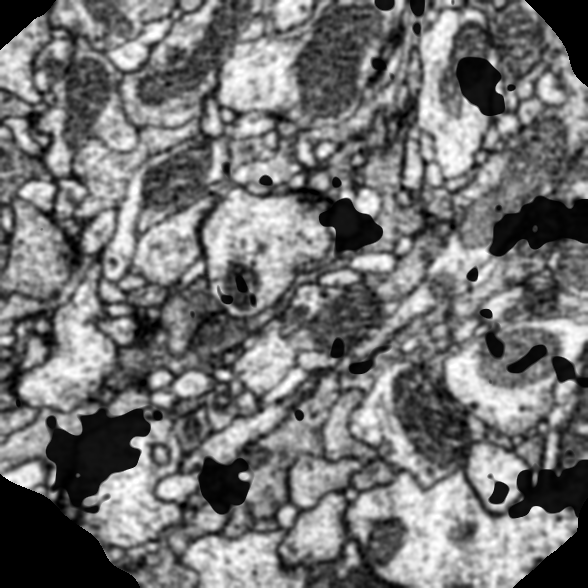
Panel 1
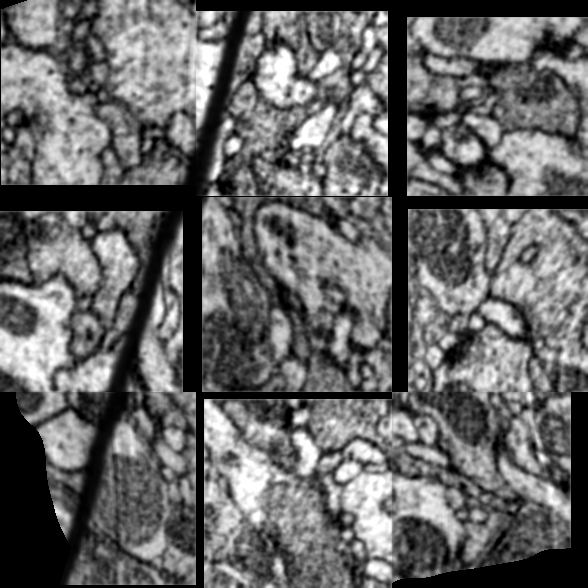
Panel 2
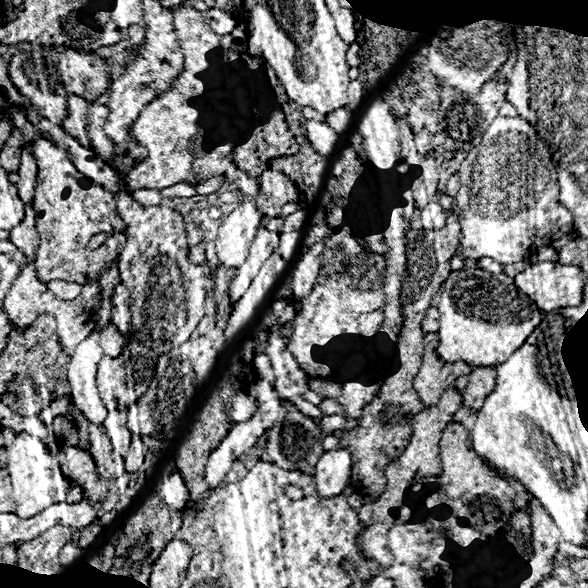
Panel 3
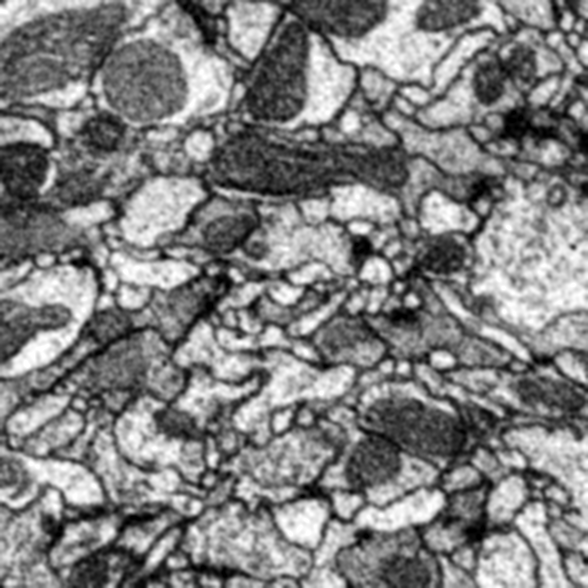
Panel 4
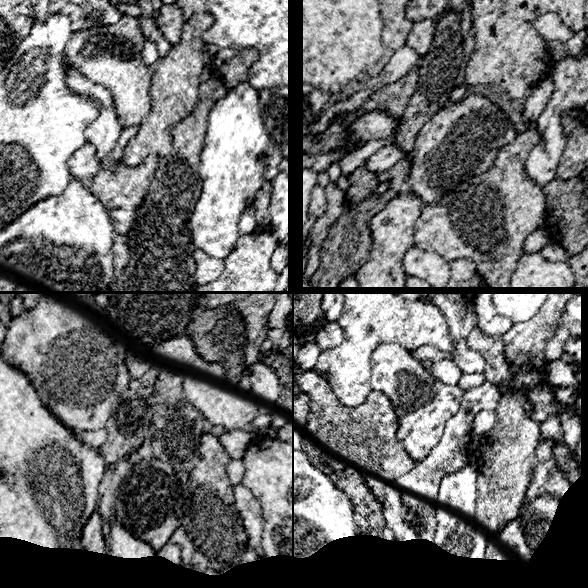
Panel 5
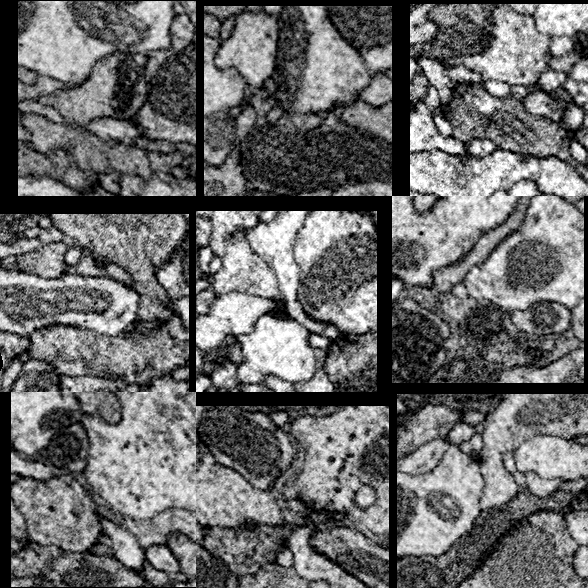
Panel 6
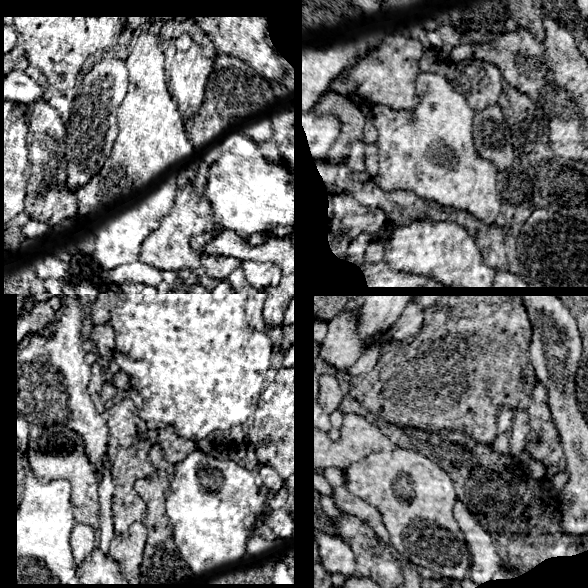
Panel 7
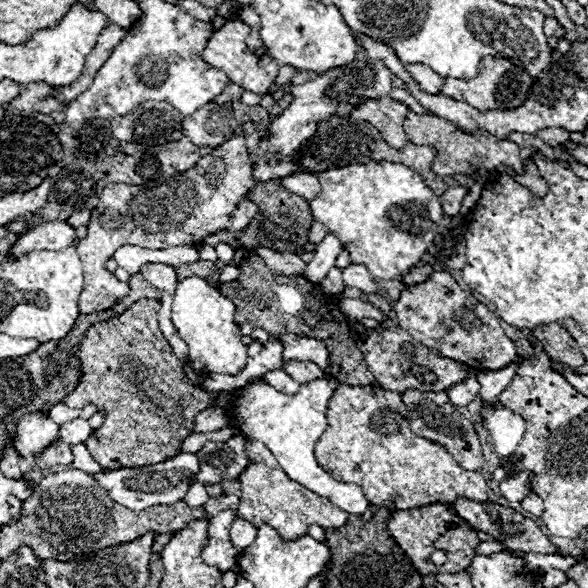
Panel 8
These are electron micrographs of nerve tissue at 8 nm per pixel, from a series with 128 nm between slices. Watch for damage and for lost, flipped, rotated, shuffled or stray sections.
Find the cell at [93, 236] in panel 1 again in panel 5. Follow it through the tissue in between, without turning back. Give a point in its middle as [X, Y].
[536, 241]

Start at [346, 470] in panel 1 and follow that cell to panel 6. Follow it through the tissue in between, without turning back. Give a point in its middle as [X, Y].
[89, 152]

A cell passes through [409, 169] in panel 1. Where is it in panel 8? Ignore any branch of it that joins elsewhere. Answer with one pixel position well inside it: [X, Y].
[164, 277]

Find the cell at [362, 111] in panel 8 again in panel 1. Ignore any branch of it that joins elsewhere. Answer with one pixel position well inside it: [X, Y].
[336, 440]

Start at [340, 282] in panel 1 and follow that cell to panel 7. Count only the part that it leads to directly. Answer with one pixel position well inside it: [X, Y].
[279, 520]

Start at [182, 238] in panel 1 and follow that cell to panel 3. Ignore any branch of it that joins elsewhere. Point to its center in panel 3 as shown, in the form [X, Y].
[169, 410]

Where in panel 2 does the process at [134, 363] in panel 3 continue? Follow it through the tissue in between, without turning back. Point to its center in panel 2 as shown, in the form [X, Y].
[464, 147]

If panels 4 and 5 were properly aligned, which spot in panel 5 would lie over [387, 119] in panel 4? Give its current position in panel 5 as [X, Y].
[129, 167]

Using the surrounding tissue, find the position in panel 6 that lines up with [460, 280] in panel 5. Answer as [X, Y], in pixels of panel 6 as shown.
[283, 266]

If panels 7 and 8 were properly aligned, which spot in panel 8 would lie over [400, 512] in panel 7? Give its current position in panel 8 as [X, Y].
[23, 290]

